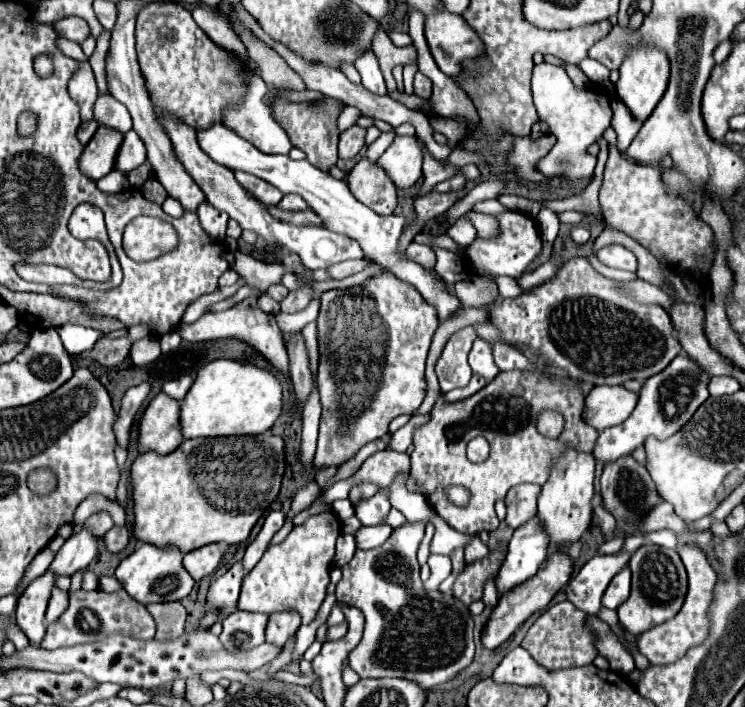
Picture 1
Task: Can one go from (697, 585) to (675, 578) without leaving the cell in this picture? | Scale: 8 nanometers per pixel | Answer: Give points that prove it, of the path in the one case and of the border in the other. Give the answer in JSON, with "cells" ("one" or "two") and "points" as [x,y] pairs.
{"cells":"two","points":[[637,638],[642,633],[656,627],[656,625],[664,624],[669,618],[675,617],[684,604],[688,590],[687,571],[677,550]]}

